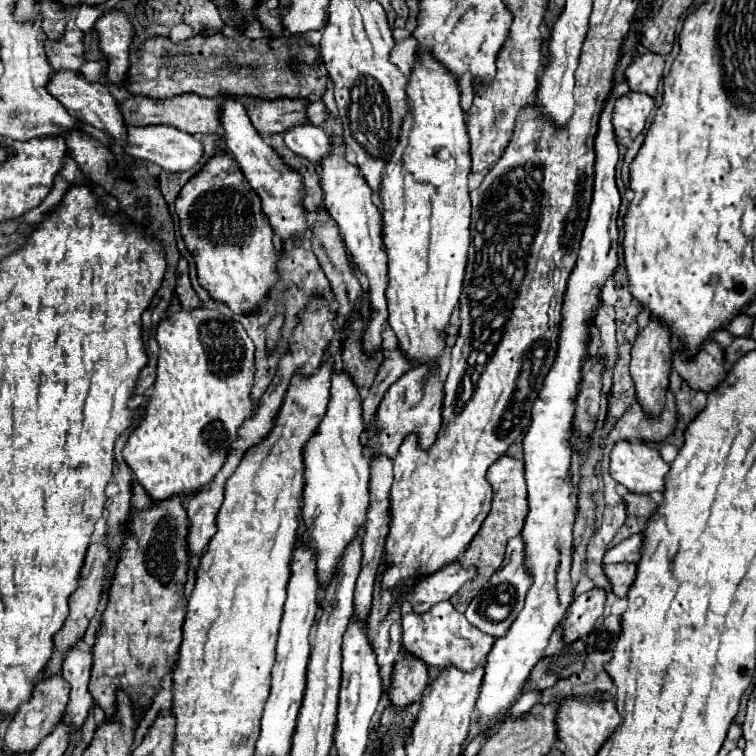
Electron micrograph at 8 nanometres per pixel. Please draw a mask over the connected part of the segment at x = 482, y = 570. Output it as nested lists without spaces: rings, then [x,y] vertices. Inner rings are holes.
[[[503,454],[487,472],[487,480],[491,480],[493,486],[493,502],[491,502],[491,512],[485,518],[481,530],[475,534],[475,540],[471,540],[467,552],[459,558],[459,562],[463,566],[477,566],[479,574],[465,584],[457,596],[451,598],[451,604],[457,608],[457,612],[465,612],[465,608],[469,606],[469,602],[473,600],[473,596],[487,584],[487,580],[491,578],[491,574],[501,566],[503,562],[503,552],[505,546],[509,542],[509,538],[521,534],[525,516],[527,516],[527,490],[525,490],[525,464],[523,460],[517,460],[509,454]]]

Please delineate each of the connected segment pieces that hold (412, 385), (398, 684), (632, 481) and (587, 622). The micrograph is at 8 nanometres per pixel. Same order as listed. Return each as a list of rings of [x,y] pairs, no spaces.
[[[429,366],[411,368],[395,384],[389,386],[389,390],[385,392],[385,396],[377,408],[375,420],[367,424],[367,430],[363,430],[361,442],[365,448],[365,456],[393,458],[397,454],[399,444],[409,434],[415,434],[417,444],[423,450],[427,450],[435,442],[435,436],[441,428],[441,406],[443,406],[443,380],[441,380],[439,370],[429,368]]]
[[[401,652],[395,662],[395,672],[391,680],[393,680],[389,688],[391,704],[407,706],[411,702],[421,700],[423,690],[429,684],[427,666],[423,664],[423,660],[415,660],[415,656],[407,656],[407,652]]]
[[[621,440],[611,450],[611,476],[631,492],[663,492],[667,472],[669,464],[645,442]]]
[[[593,588],[575,598],[563,620],[563,640],[573,642],[583,638],[595,628],[595,622],[603,616],[607,594],[601,588]]]

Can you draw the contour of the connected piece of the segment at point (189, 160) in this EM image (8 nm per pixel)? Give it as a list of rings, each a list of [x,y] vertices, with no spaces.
[[[129,126],[127,128],[127,144],[125,144],[125,154],[133,156],[133,158],[141,158],[141,160],[149,160],[159,164],[163,170],[167,172],[185,172],[197,166],[197,162],[203,156],[203,144],[201,140],[197,140],[193,134],[187,134],[183,130],[171,128],[171,126]]]

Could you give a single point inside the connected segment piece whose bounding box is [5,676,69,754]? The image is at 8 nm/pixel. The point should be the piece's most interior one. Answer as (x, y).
(35, 719)

